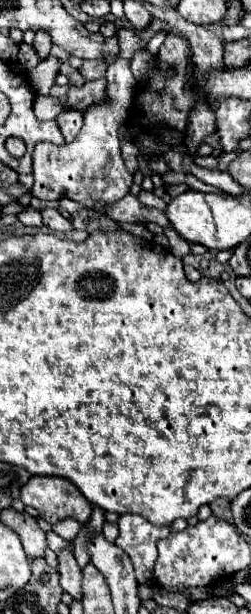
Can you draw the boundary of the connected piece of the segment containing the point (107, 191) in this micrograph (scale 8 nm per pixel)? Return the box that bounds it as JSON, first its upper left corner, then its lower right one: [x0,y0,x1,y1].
[31,27,143,207]

